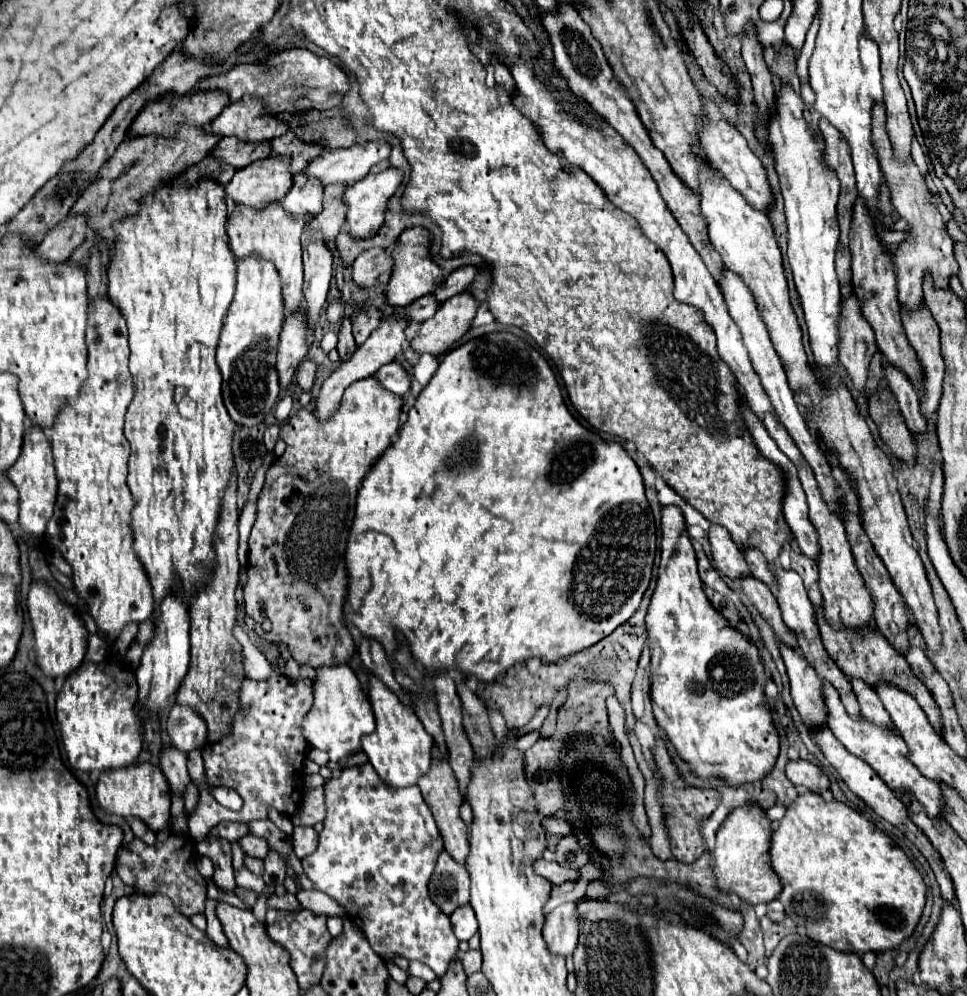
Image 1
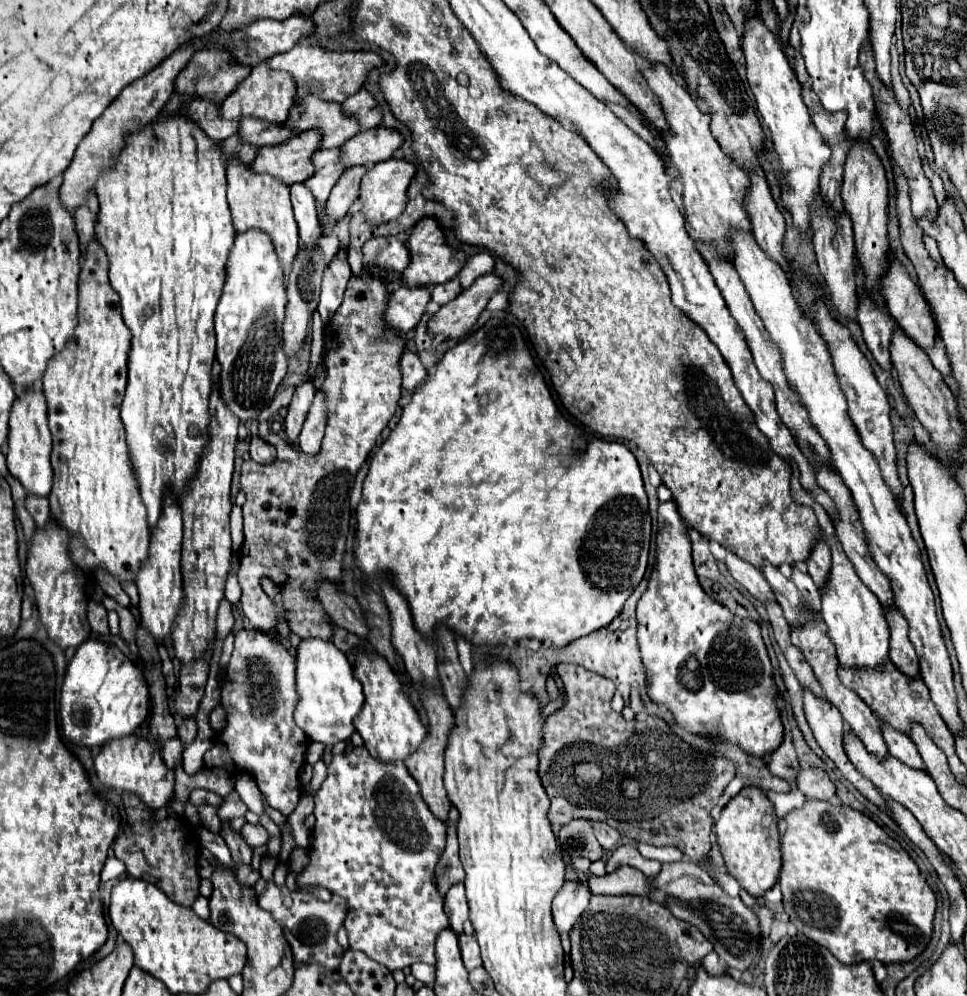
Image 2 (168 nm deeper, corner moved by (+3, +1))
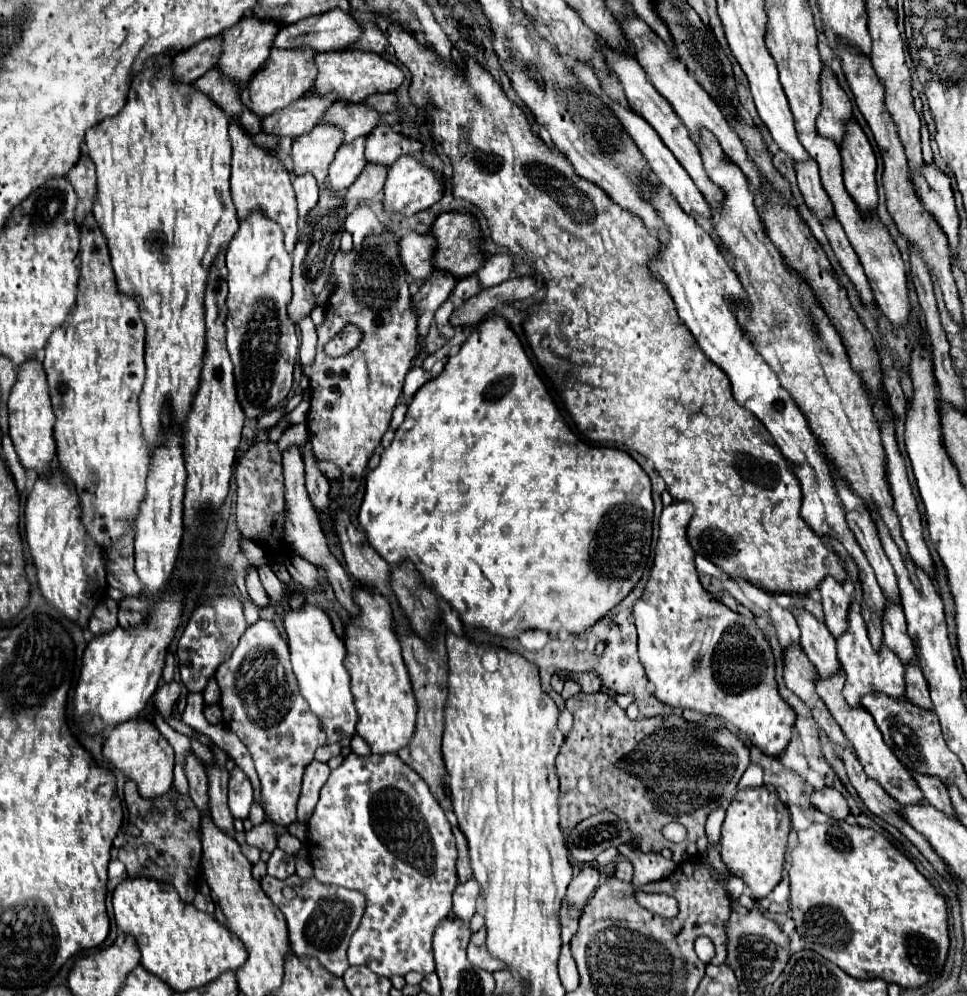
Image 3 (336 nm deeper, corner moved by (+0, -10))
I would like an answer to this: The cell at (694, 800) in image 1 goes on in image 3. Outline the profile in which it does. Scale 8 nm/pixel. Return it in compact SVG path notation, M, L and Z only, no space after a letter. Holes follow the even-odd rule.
M579 691L577 695L569 697L565 705L573 713L575 723L557 755L557 777L561 781L561 793L559 793L561 829L573 829L583 819L609 809L619 819L627 821L629 831L633 835L633 841L629 845L633 851L661 853L663 847L667 847L673 851L673 861L679 863L681 855L687 851L687 845L695 843L699 837L705 835L705 821L709 813L723 805L725 793L735 791L743 771L749 767L749 749L729 729L699 727L687 723L677 715L629 721L625 711L615 703L615 699L603 691L597 693ZM671 821L677 821L687 827L685 843L675 845L661 835L661 829Z

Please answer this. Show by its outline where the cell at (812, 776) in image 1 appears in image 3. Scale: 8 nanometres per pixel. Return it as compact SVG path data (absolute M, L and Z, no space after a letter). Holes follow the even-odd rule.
M821 789L821 791L813 791L811 793L811 803L825 815L833 817L833 819L845 819L849 815L849 805L845 801L845 797L833 789Z

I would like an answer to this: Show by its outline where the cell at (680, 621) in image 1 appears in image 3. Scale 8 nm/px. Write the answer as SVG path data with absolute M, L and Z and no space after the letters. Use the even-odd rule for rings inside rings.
M671 503L661 513L661 531L655 549L653 569L641 599L633 607L635 627L639 635L639 661L645 667L649 683L655 685L655 697L661 703L729 719L733 725L737 725L741 733L747 735L747 739L757 749L761 749L769 757L779 757L791 741L795 711L777 693L771 647L753 619L727 609L701 587L693 563L693 549L687 541L689 519L689 503Z

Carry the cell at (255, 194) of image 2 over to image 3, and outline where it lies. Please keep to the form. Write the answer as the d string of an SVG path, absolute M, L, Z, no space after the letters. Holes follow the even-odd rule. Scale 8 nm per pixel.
M239 123L229 125L229 137L233 145L233 161L231 161L231 193L233 193L233 203L237 207L237 219L243 221L251 211L259 211L271 221L275 221L285 235L285 249L293 253L299 237L299 227L297 227L297 203L295 203L295 193L291 185L291 175L287 169L271 157L265 149L257 147L251 143L249 135L243 135Z

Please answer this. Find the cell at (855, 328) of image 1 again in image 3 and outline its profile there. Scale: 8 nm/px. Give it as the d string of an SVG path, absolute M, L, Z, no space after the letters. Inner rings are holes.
M811 159L811 163L797 163L795 169L797 169L799 191L805 197L805 205L813 211L813 215L819 221L835 219L835 211L833 211L831 199L829 199L829 195L825 193L823 185L821 185L817 163Z

